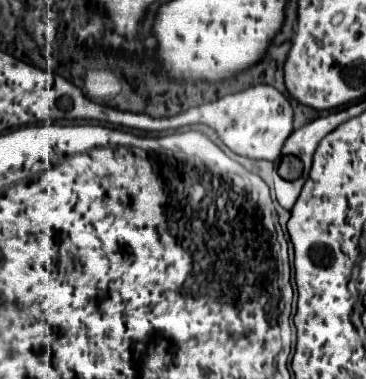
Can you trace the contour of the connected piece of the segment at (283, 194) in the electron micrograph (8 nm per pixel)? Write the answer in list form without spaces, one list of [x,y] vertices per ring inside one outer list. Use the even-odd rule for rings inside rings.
[[[274,176],[274,192],[276,192],[278,204],[280,204],[282,208],[290,210],[290,208],[294,206],[294,202],[298,200],[304,182],[306,182],[306,176],[302,176],[300,180],[294,180],[294,182],[282,180],[280,176]]]

